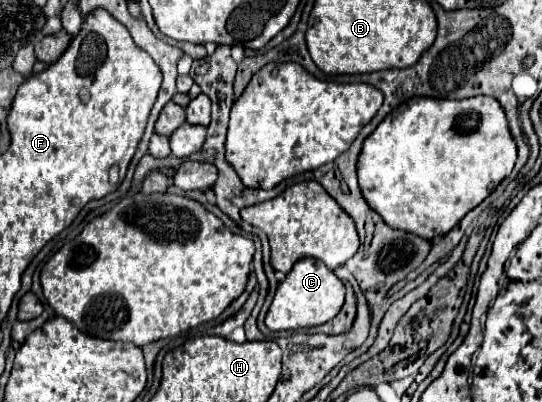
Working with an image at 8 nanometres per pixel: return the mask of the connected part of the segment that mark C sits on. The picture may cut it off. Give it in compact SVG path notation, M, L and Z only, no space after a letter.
M315 258L299 260L287 278L279 284L273 304L267 312L265 324L269 330L293 330L293 328L313 328L335 318L345 302L345 284L329 270L323 262Z

